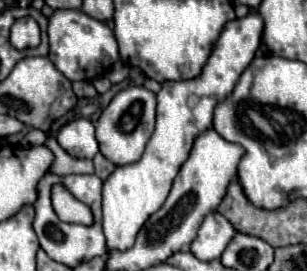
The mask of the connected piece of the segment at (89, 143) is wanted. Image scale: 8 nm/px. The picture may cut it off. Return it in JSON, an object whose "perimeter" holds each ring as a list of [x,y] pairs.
{"perimeter":[[[86,118],[68,122],[64,128],[60,128],[56,140],[72,158],[94,158],[94,154],[98,152],[94,124]]]}

